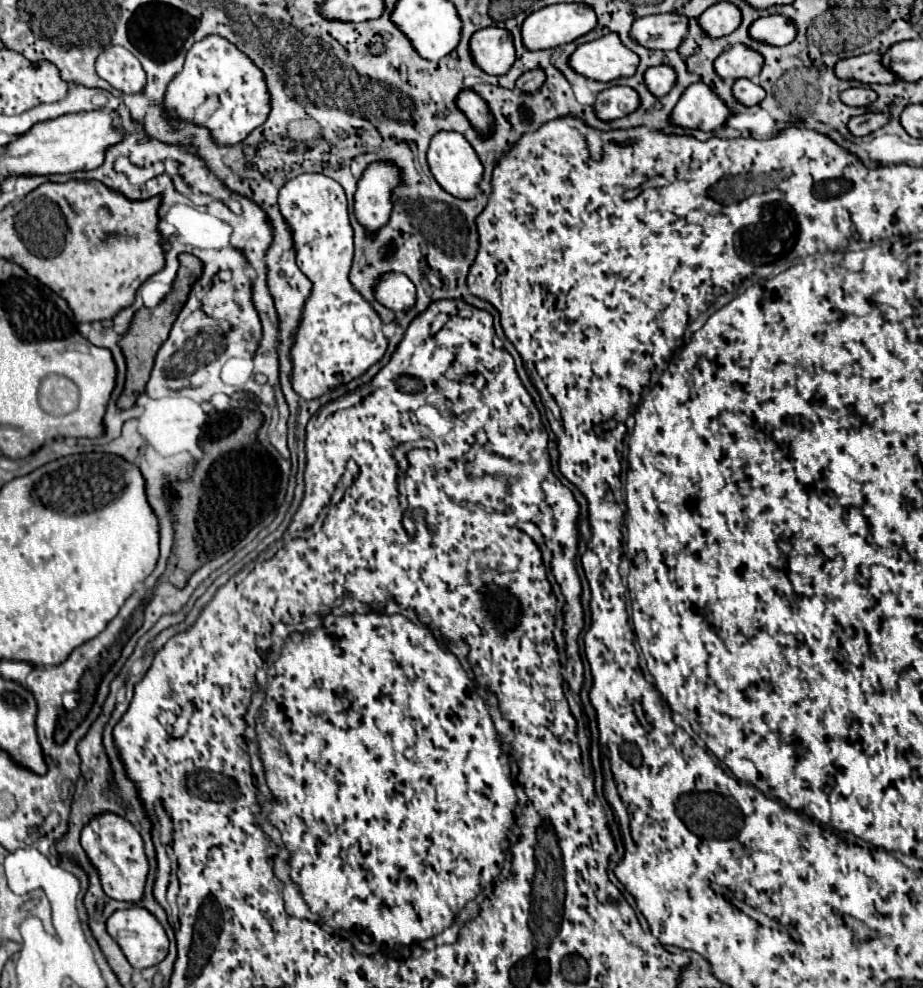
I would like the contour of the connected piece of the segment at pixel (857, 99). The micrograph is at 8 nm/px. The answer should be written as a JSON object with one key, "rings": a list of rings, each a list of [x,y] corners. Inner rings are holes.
{"rings":[[[857,86],[841,92],[841,102],[847,106],[869,106],[877,100],[877,94],[869,86]]]}

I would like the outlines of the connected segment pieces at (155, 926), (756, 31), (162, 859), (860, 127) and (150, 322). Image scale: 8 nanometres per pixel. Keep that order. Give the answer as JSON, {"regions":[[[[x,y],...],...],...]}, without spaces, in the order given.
{"regions":[[[[135,906],[125,910],[115,910],[115,914],[111,914],[111,918],[107,920],[107,932],[111,934],[111,938],[115,938],[115,942],[119,944],[119,948],[123,950],[123,954],[127,956],[133,968],[141,970],[141,968],[155,966],[167,956],[167,948],[169,948],[167,934],[159,924],[159,920],[145,908]]],[[[765,16],[755,20],[749,26],[749,34],[753,40],[763,42],[763,44],[771,44],[771,46],[785,46],[789,42],[795,40],[797,30],[791,24],[789,18],[785,16]]],[[[155,844],[155,852],[157,852],[157,878],[153,884],[153,896],[163,908],[169,908],[165,894],[167,894],[167,886],[171,880],[171,858],[163,844]]],[[[867,112],[863,116],[855,116],[847,122],[847,128],[853,136],[867,136],[869,132],[885,126],[889,122],[887,114],[879,114],[879,112]]],[[[181,254],[179,256],[179,270],[177,270],[177,278],[173,280],[173,290],[155,306],[155,308],[141,308],[135,312],[129,330],[121,336],[119,340],[119,348],[123,350],[125,358],[127,358],[127,382],[123,388],[123,394],[117,398],[117,408],[127,410],[135,404],[137,396],[145,390],[145,384],[149,380],[151,368],[153,368],[153,360],[155,354],[159,350],[159,346],[167,340],[173,322],[177,320],[177,314],[181,312],[183,304],[187,302],[189,290],[193,286],[193,282],[201,276],[201,260],[195,258],[193,254]]]]}

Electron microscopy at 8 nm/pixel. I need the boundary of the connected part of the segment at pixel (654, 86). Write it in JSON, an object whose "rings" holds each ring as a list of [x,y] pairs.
{"rings":[[[653,66],[645,72],[645,86],[655,98],[663,98],[675,86],[675,70],[669,66]]]}

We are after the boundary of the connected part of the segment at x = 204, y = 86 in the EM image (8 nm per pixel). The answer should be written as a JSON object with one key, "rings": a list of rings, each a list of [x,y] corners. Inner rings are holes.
{"rings":[[[207,36],[191,46],[183,70],[169,82],[163,96],[165,118],[205,126],[219,146],[243,142],[267,120],[269,108],[263,72],[221,36]]]}

